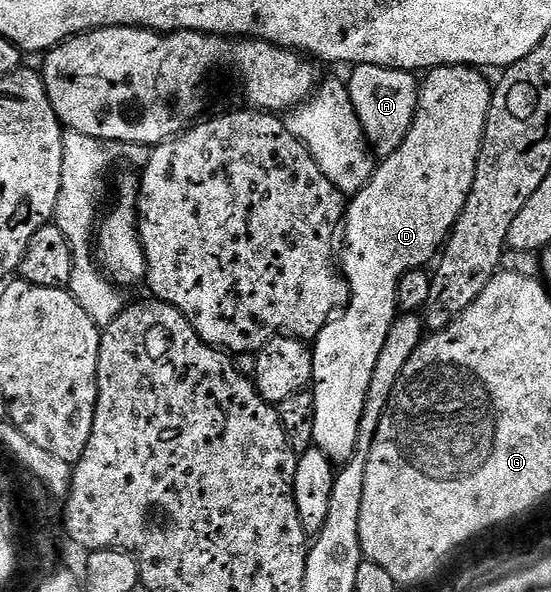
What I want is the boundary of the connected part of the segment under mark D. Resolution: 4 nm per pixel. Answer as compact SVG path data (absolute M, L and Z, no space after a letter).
M461 66L436 67L427 72L419 84L416 116L408 136L397 151L381 162L384 163L381 167L379 164L373 170L372 180L347 204L342 224L344 256L341 259L339 256L338 263L350 296L346 303L348 312L344 319L337 318L327 323L316 336L312 347L314 373L310 394L316 410L315 446L326 453L333 464L347 464L356 454L358 431L362 413L366 409L370 379L374 377L378 357L383 353L386 339L390 337L390 329L398 318L396 302L400 299L400 282L411 271L426 266L428 262L431 264L441 254L448 236L456 228L456 222L468 204L468 198L472 196L494 90L493 84L488 84L480 75L483 74L477 68Z

